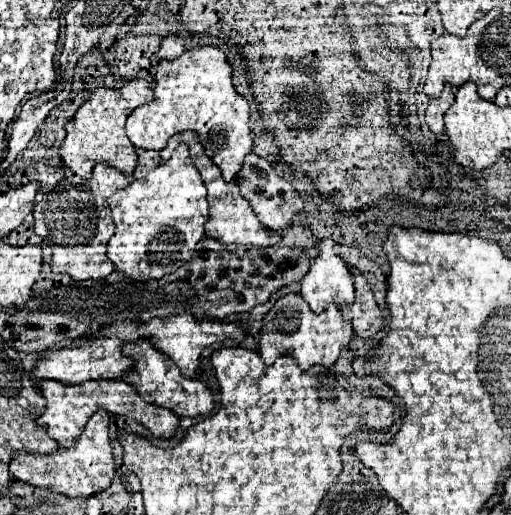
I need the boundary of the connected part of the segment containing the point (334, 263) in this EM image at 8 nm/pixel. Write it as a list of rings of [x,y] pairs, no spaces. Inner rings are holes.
[[[330,238],[316,240],[318,256],[310,260],[310,270],[302,278],[302,298],[314,312],[324,310],[326,304],[348,304],[354,296],[352,276],[342,258],[334,252]]]

